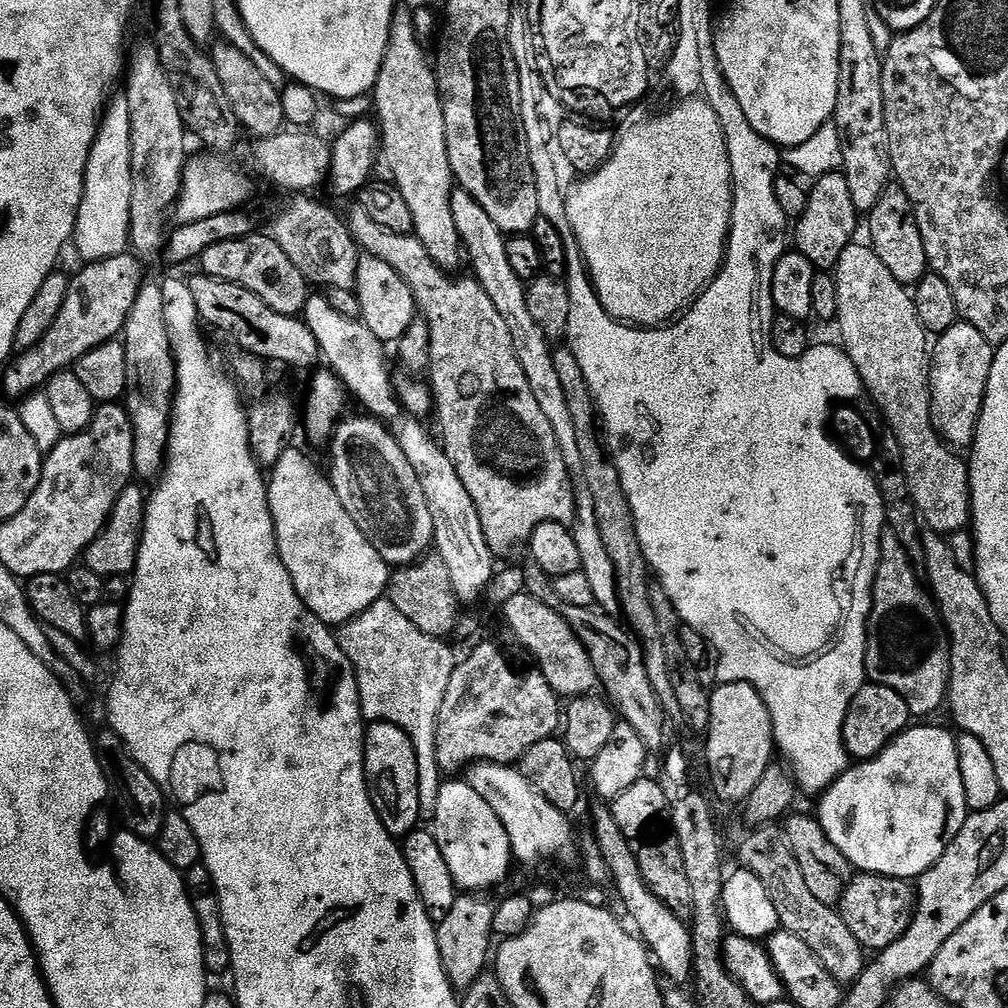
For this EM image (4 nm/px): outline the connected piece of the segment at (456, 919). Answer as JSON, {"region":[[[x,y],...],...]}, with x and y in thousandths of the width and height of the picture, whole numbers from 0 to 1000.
{"region":[[[476,887],[453,888],[446,907],[438,911],[433,917],[433,934],[435,935],[435,946],[438,950],[438,958],[444,967],[444,973],[449,980],[459,982],[467,978],[469,974],[481,965],[486,956],[486,941],[490,937],[488,927],[488,903],[489,894],[479,893]]]}

